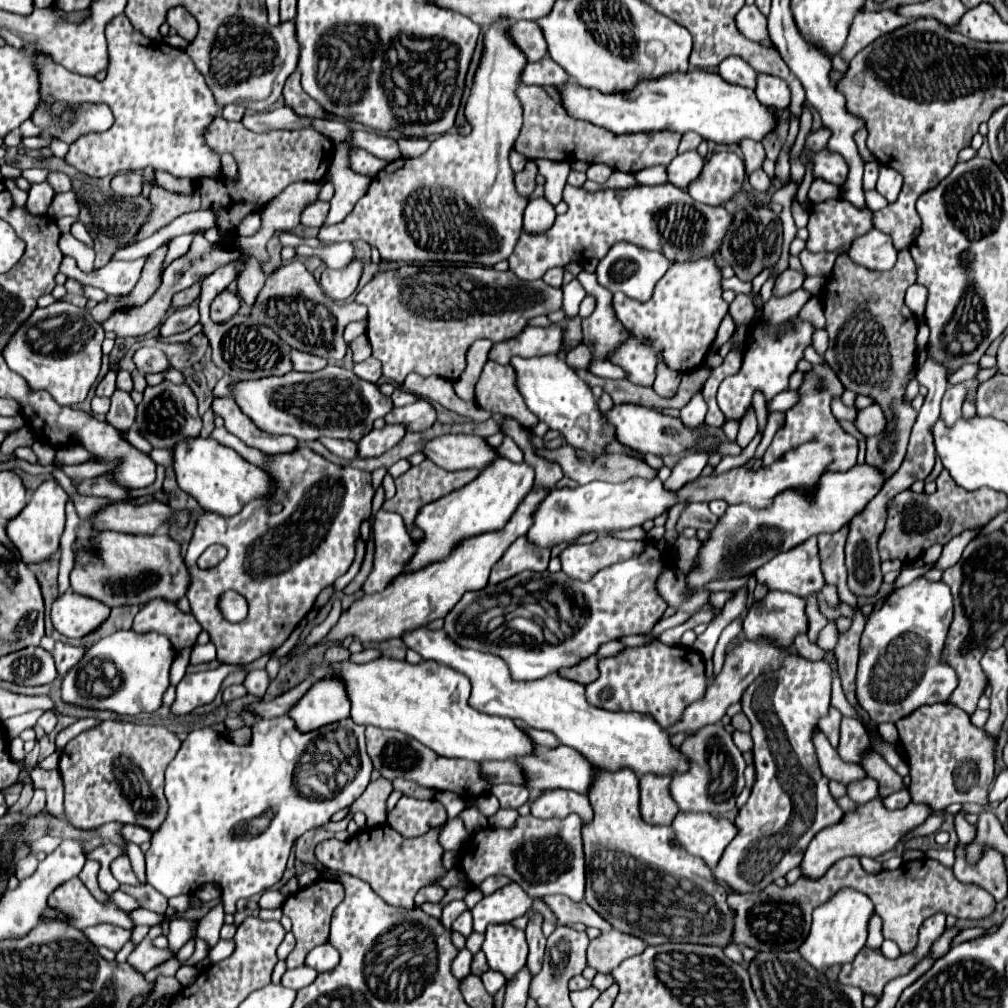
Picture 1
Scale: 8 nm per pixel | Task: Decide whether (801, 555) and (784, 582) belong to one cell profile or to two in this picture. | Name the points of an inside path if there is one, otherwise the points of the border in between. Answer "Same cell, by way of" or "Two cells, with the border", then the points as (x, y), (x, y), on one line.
Same cell, by way of (794, 569)

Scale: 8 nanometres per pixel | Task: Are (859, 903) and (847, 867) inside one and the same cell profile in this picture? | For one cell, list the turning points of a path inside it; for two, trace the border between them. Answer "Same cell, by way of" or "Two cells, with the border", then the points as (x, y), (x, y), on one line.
Two cells, with the border (799, 951), (800, 946), (810, 933), (814, 908), (827, 902), (842, 888), (855, 888), (866, 894), (873, 902), (875, 915)

